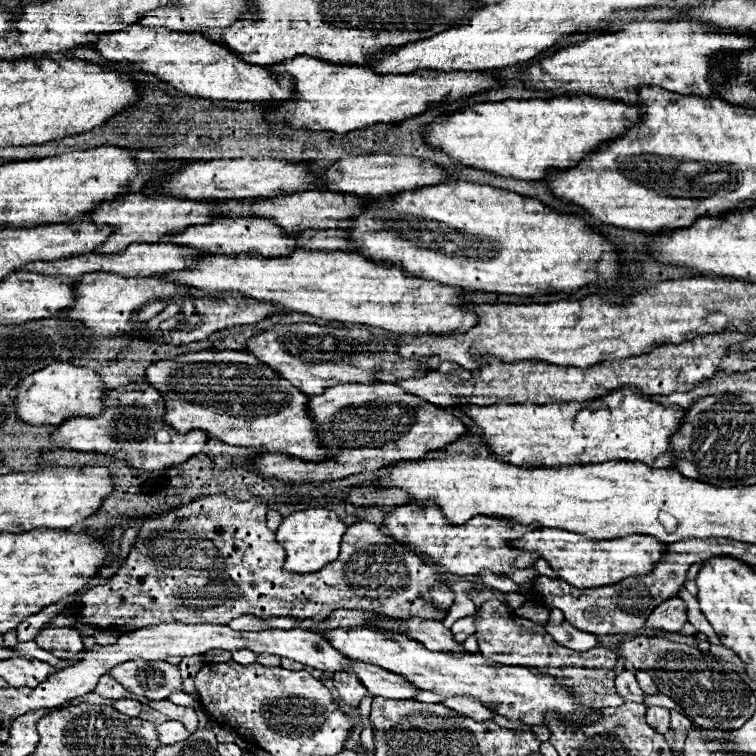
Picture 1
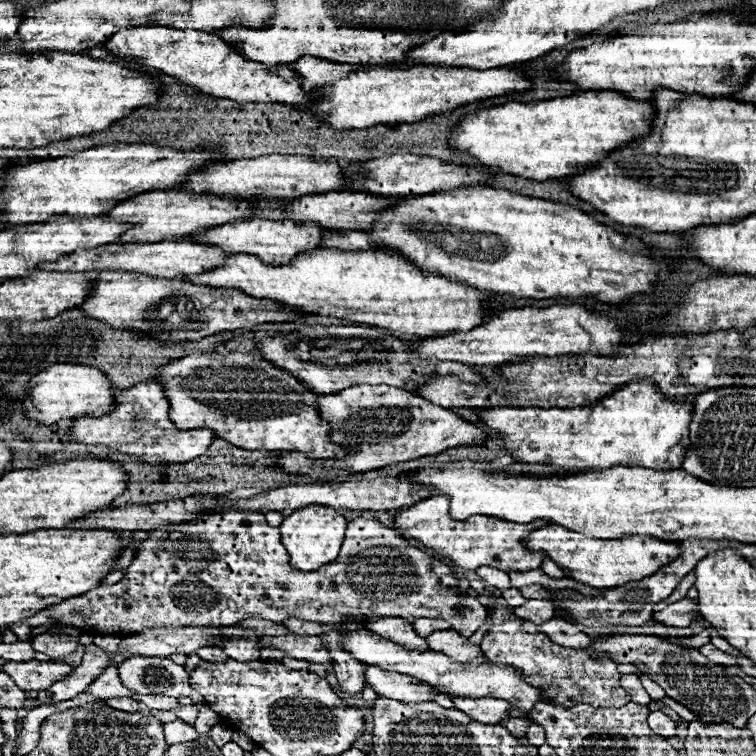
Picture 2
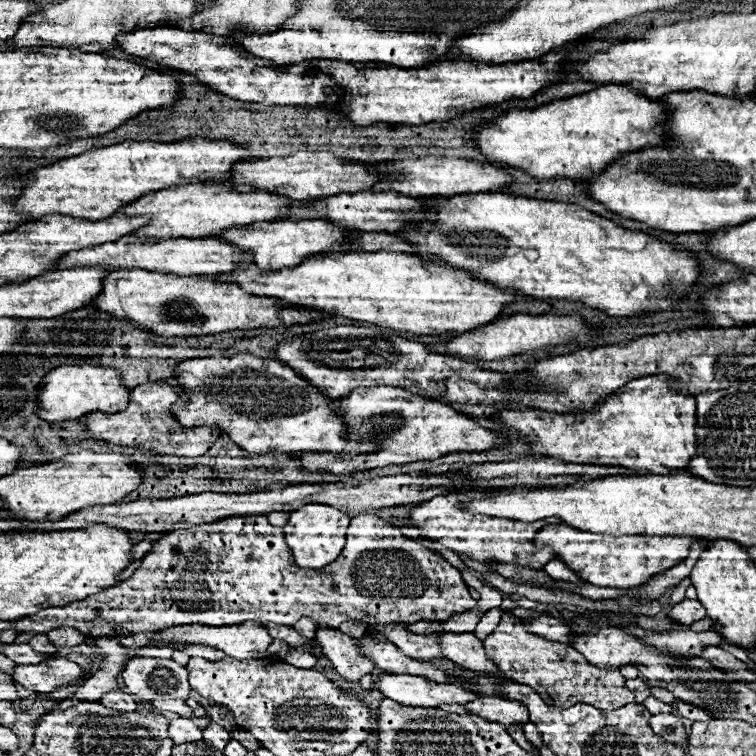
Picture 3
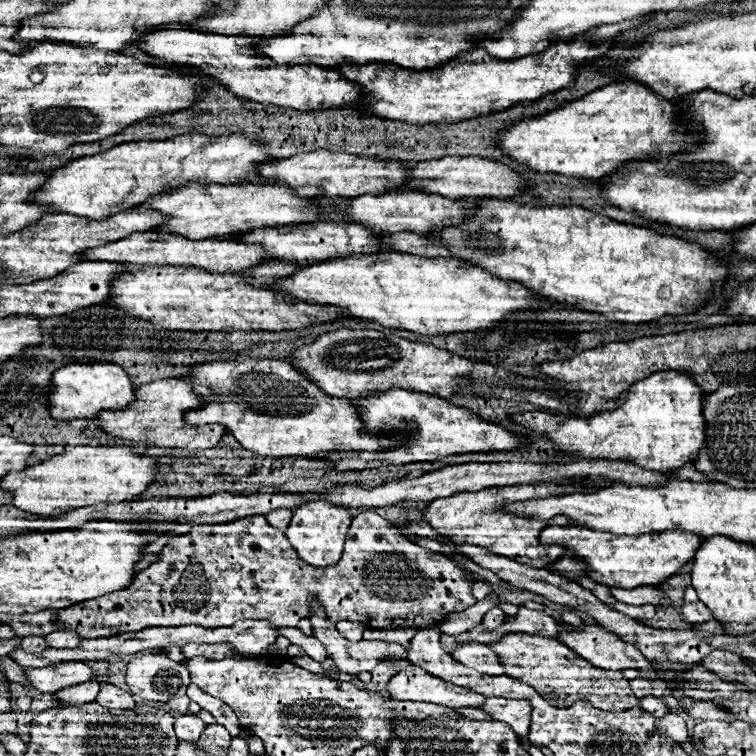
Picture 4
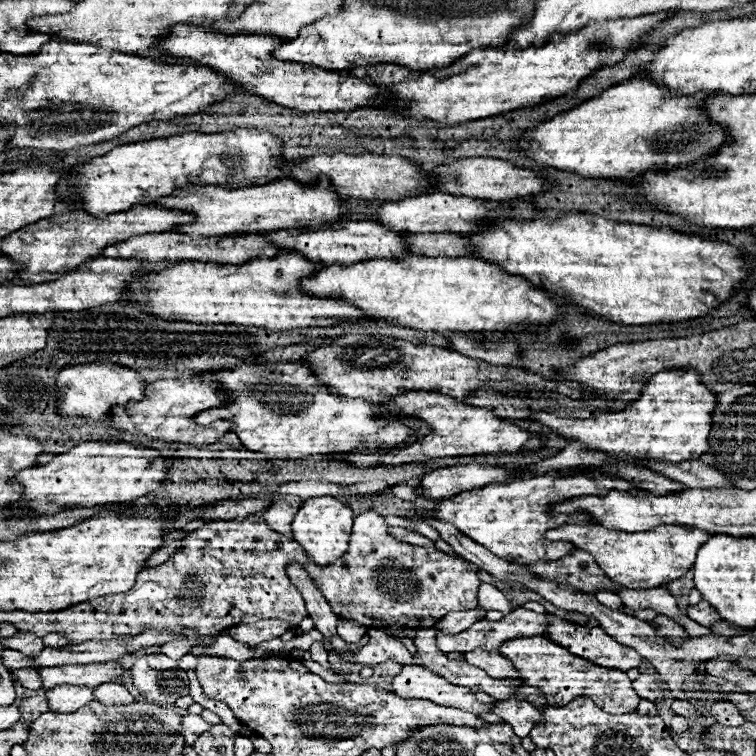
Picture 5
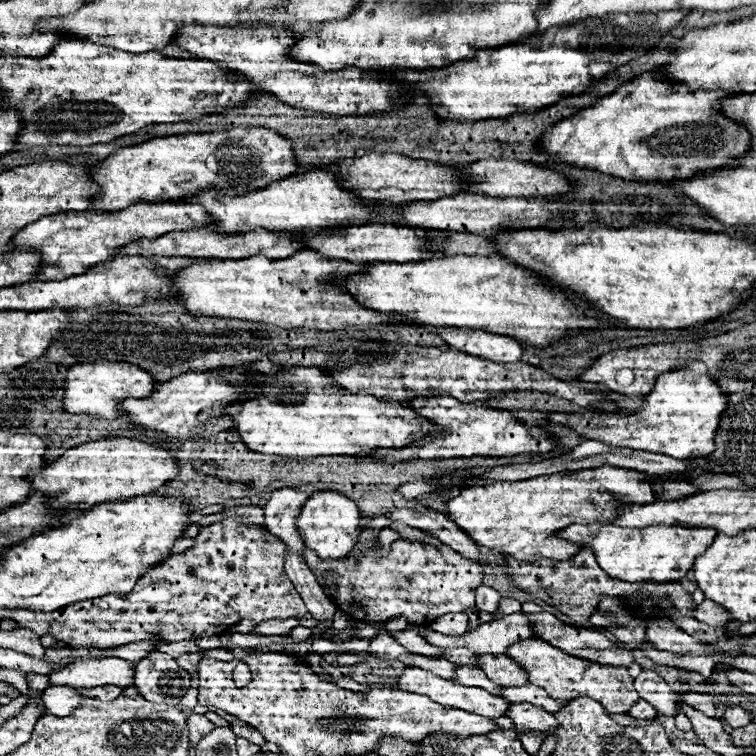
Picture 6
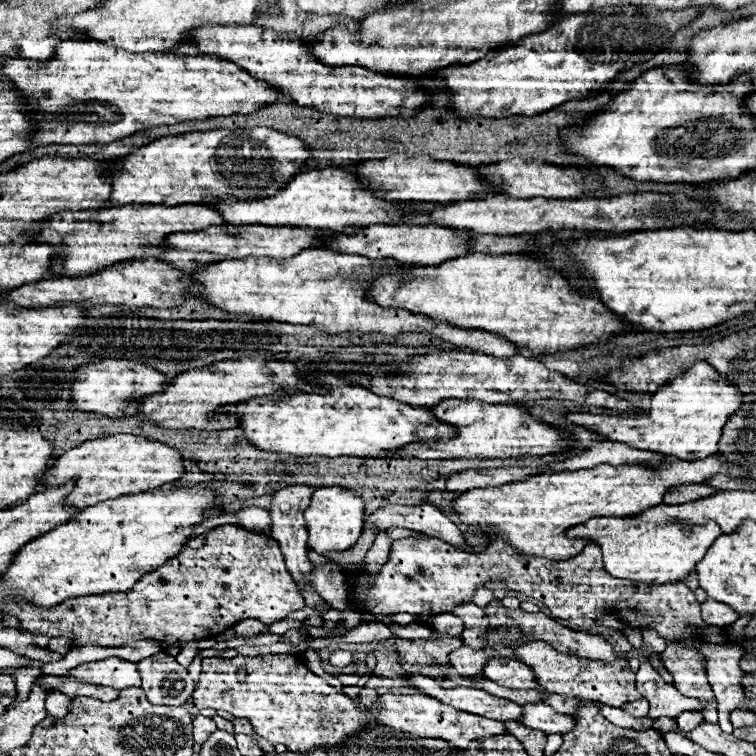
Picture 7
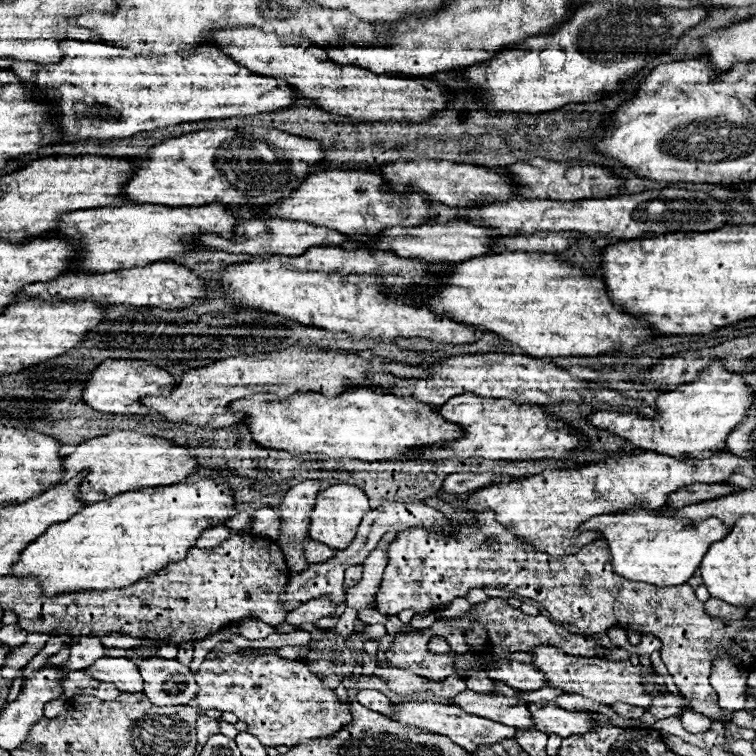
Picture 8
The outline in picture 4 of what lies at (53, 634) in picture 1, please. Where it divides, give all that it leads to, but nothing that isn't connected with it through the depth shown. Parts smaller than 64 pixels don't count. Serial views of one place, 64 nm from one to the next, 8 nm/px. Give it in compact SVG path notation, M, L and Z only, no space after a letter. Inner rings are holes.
M22 636L18 648L22 648L24 652L42 652L48 648L48 644L42 636Z

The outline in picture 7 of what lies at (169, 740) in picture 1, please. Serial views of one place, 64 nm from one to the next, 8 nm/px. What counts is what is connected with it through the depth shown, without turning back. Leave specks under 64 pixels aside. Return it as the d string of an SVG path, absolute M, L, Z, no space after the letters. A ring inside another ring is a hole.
M200 714L194 718L194 740L196 740L196 744L204 744L214 730L216 730L216 724L212 718L206 718Z

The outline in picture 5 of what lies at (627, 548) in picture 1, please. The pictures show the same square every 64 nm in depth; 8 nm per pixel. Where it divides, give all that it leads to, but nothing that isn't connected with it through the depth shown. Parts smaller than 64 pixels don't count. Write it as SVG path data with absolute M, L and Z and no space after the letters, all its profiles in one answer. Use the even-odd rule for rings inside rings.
M570 524L548 530L546 538L574 542L576 548L590 552L598 562L598 566L602 568L602 572L610 580L622 584L624 588L658 588L666 586L676 578L682 578L692 568L698 548L702 548L704 540L710 538L710 534L676 526L662 526L650 532L618 532L602 528L598 524L590 526Z

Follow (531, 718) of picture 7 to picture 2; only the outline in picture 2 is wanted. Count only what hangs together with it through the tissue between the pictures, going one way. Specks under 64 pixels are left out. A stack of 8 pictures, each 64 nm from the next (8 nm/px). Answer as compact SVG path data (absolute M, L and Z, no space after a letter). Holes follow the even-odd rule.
M454 698L454 706L456 710L466 712L470 718L474 720L482 720L484 724L498 724L506 718L510 718L510 704L506 704L506 700L478 700L478 698Z

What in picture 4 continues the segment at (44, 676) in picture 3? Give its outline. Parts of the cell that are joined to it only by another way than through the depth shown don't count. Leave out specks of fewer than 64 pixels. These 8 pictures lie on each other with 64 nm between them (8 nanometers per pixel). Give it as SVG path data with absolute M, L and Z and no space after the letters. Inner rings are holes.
M62 662L46 668L26 668L30 684L40 690L54 694L56 690L100 680L96 670L84 662Z

